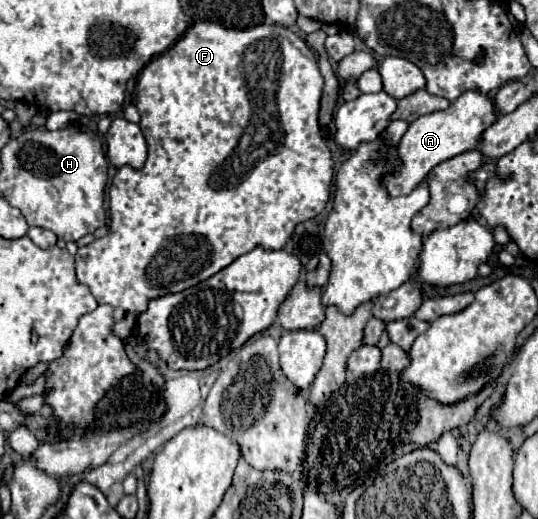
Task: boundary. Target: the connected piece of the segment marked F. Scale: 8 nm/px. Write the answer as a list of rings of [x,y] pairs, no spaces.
[[[194,22],[186,30],[186,34],[170,50],[154,58],[138,78],[136,108],[140,112],[140,128],[148,142],[148,160],[140,170],[132,166],[118,168],[110,186],[110,232],[104,238],[94,240],[84,248],[78,248],[78,282],[90,288],[98,304],[110,304],[132,314],[142,314],[148,308],[150,300],[166,294],[178,294],[208,280],[258,244],[266,250],[280,250],[292,236],[296,224],[318,216],[330,198],[334,162],[318,126],[318,108],[323,85],[324,80],[320,76],[314,50],[308,48],[298,34],[284,26],[278,28],[276,24],[260,24],[248,30],[230,30],[216,22]]]

